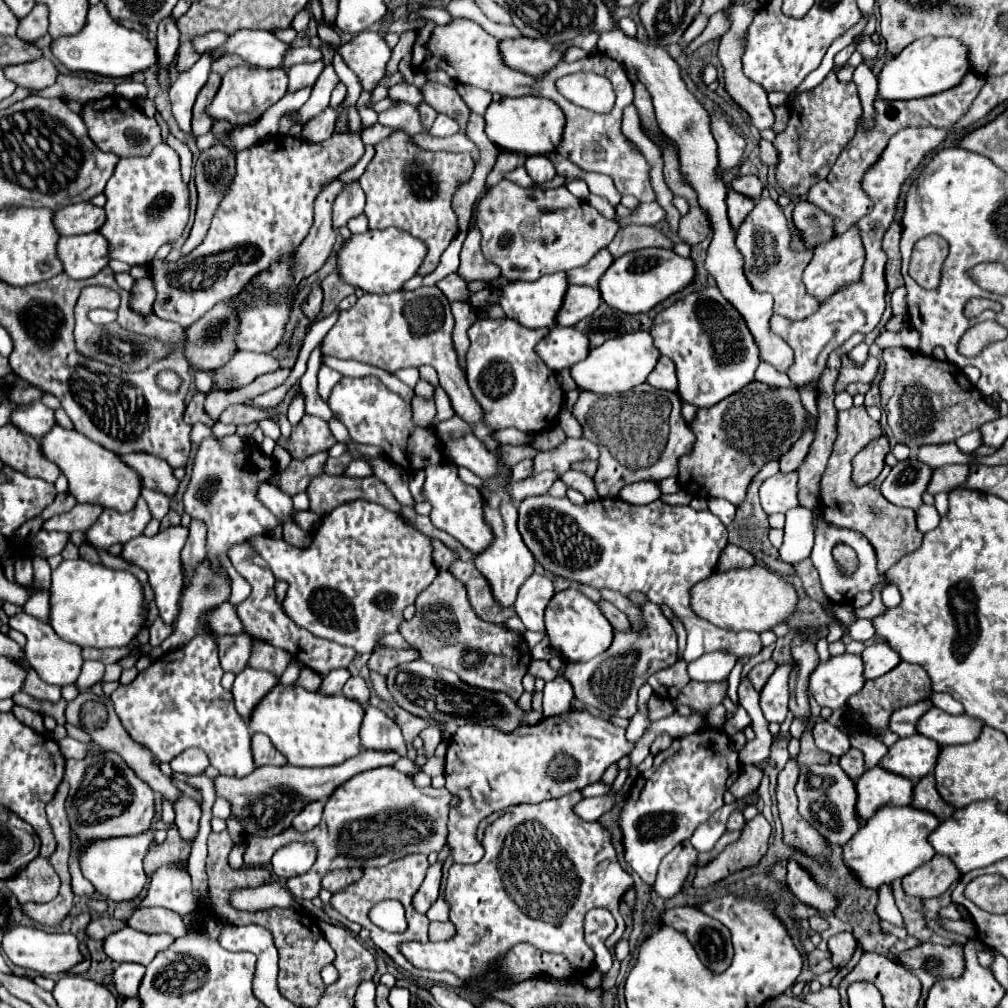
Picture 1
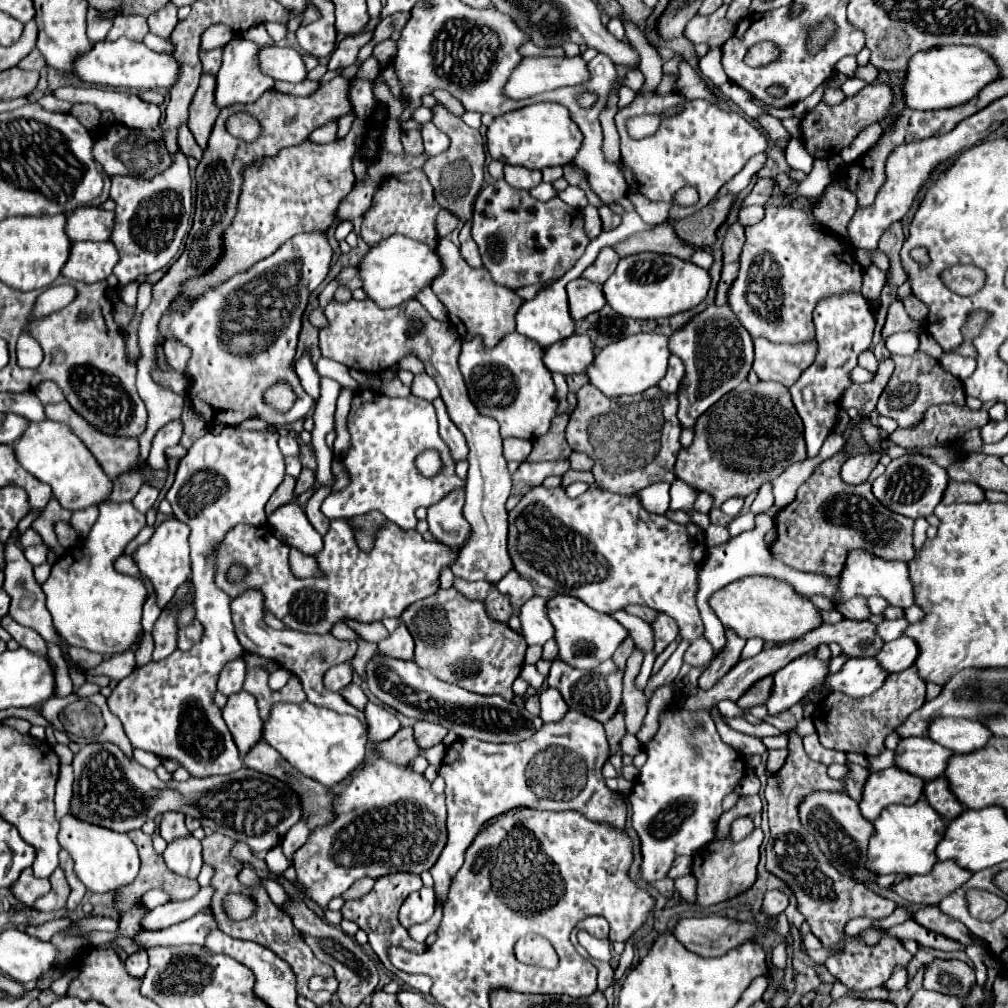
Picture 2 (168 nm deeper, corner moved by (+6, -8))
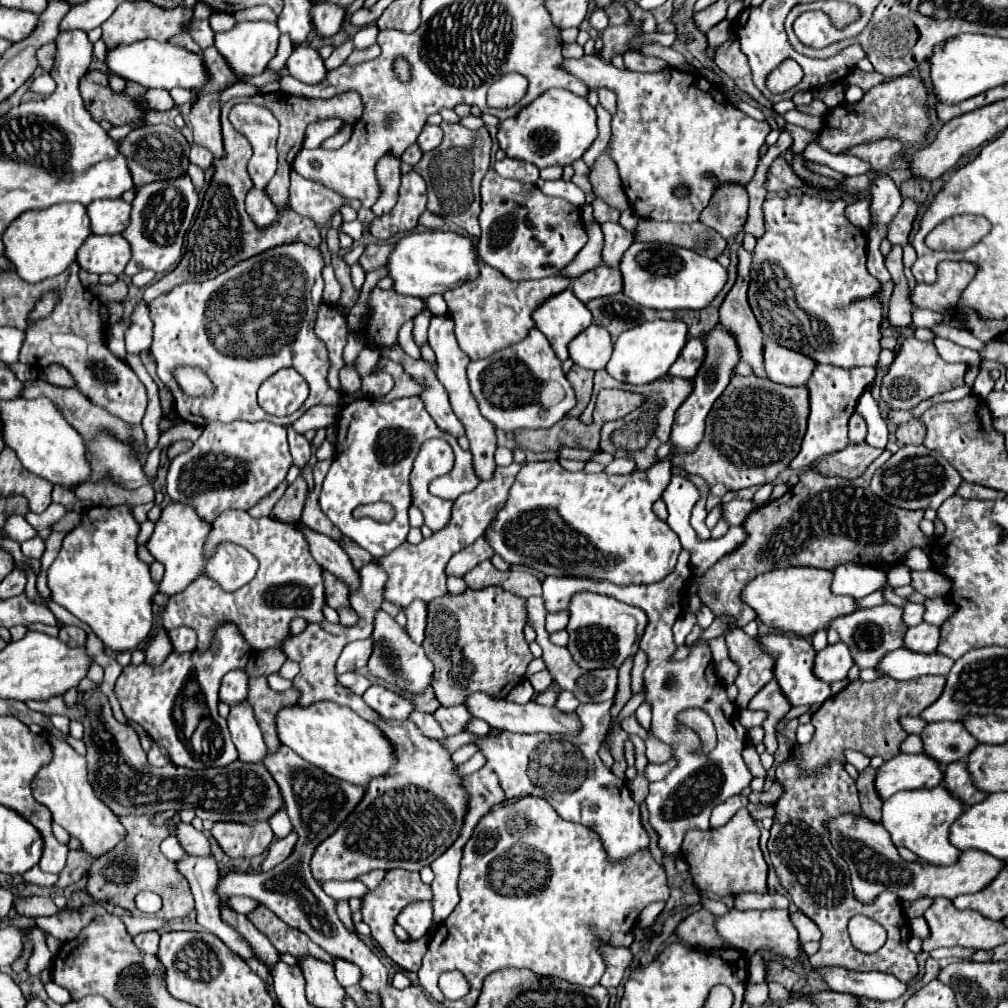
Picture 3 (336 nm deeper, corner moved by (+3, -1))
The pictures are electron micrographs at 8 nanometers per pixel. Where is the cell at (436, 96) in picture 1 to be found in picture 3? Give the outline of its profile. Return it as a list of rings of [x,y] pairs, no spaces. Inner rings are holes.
[[[442,123],[444,139],[438,149],[432,149],[422,155],[422,159],[414,165],[414,171],[428,185],[428,211],[444,217],[444,213],[454,213],[452,223],[468,231],[468,235],[478,237],[478,213],[480,213],[480,181],[490,167],[490,149],[492,137],[486,127],[478,131],[470,131],[462,125]]]

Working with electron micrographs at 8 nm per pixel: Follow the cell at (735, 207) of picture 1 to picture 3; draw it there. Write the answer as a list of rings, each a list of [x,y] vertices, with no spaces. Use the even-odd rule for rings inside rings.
[[[740,249],[740,263],[738,263],[738,279],[736,279],[736,285],[730,289],[730,293],[726,295],[722,307],[720,307],[720,323],[732,333],[732,337],[736,337],[736,343],[740,347],[740,359],[746,361],[754,375],[756,377],[766,377],[764,373],[764,355],[762,355],[762,349],[764,349],[764,333],[748,305],[748,281],[750,281],[750,263],[752,263],[752,255],[744,249]]]

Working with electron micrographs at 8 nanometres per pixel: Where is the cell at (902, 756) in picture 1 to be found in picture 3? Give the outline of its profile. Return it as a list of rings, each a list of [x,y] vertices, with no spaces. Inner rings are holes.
[[[940,721],[930,723],[922,731],[924,753],[934,757],[938,763],[948,765],[954,761],[966,761],[974,747],[980,745],[976,737],[972,737],[962,721]]]

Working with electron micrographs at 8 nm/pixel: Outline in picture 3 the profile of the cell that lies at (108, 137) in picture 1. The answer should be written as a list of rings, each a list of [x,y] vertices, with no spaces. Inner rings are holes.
[[[142,125],[132,129],[126,139],[120,143],[120,153],[128,159],[128,167],[134,179],[134,185],[146,185],[150,181],[164,181],[164,179],[176,179],[182,177],[188,171],[188,153],[190,143],[184,139],[184,135],[168,125]]]

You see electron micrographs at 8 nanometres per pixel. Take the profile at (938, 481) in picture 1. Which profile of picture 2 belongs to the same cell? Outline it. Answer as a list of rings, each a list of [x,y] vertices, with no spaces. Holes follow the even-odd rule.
[[[949,480],[949,488],[945,488],[945,496],[941,498],[943,504],[953,502],[981,502],[985,498],[983,490],[975,484],[957,484],[957,480]]]

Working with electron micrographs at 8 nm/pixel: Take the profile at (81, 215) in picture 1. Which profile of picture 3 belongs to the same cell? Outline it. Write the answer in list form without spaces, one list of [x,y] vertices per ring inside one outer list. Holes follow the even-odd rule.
[[[104,199],[88,205],[94,235],[118,235],[128,227],[132,205],[124,199]]]

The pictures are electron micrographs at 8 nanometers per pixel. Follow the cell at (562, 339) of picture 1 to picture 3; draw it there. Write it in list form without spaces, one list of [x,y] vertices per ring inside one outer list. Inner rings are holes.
[[[590,325],[568,345],[570,359],[590,371],[604,369],[612,355],[612,337],[600,325]]]

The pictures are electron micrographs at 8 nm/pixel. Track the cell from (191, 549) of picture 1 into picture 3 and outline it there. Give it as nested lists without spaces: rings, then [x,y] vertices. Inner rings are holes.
[[[162,629],[162,631],[158,631],[154,641],[146,649],[146,663],[152,667],[162,665],[170,653],[172,653],[172,645],[170,645],[168,633]]]

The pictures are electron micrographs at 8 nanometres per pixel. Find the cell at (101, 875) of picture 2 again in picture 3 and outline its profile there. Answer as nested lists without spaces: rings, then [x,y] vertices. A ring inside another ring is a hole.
[[[50,739],[50,745],[52,761],[48,763],[48,767],[42,767],[38,771],[38,777],[34,777],[30,785],[32,795],[38,803],[50,809],[52,819],[62,825],[70,835],[74,835],[92,857],[100,857],[124,839],[124,827],[118,817],[96,797],[92,785],[88,783],[86,757],[78,755],[66,741]]]

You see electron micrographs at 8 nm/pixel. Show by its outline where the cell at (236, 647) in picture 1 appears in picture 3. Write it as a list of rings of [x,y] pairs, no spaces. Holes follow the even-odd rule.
[[[230,671],[220,685],[220,701],[234,707],[248,697],[248,673],[246,671]]]

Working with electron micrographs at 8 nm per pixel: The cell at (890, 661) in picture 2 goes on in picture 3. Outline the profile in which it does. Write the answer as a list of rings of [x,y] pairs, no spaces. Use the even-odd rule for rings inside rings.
[[[920,623],[916,627],[908,627],[904,637],[904,647],[916,653],[934,653],[940,641],[940,627],[930,623]]]

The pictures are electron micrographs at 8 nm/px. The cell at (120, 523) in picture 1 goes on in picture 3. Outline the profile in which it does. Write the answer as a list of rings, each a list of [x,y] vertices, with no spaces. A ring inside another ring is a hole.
[[[126,505],[90,507],[82,513],[80,523],[66,533],[60,553],[48,569],[52,599],[86,621],[112,651],[134,651],[154,623],[152,597],[158,593],[158,583],[136,555],[138,531],[140,525]]]

